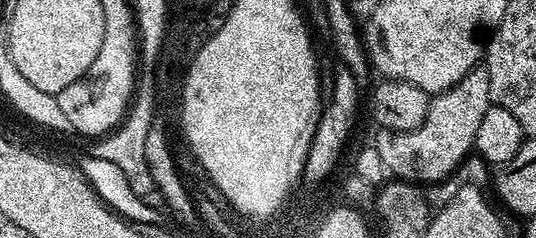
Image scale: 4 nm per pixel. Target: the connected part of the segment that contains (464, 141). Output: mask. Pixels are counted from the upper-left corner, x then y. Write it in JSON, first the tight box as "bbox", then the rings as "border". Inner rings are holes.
{"bbox":[374,66,493,185],"border":[[[477,66],[470,74],[466,74],[466,78],[462,78],[462,82],[431,97],[422,126],[409,132],[382,128],[375,133],[374,145],[384,163],[385,173],[391,174],[397,181],[419,185],[447,180],[475,149],[478,125],[482,123],[486,110],[491,107],[493,102],[490,98],[488,69]]]}

